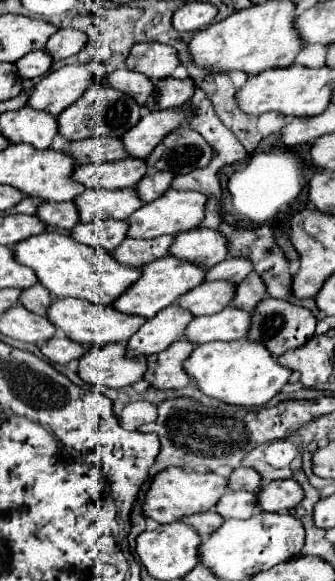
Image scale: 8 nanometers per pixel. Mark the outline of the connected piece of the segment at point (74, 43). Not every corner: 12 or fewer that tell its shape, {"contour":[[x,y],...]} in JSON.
{"contour":[[60,29],[48,39],[46,51],[54,59],[80,53],[88,35]]}

